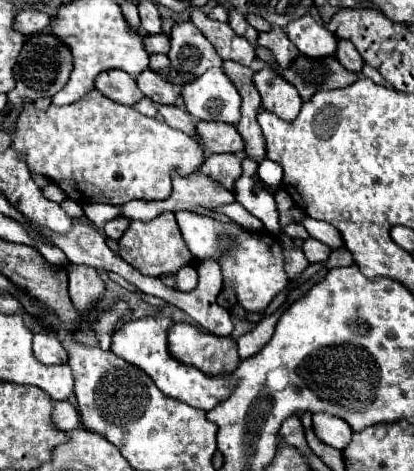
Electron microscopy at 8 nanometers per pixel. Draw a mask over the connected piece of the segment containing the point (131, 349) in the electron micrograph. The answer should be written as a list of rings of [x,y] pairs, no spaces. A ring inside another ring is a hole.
[[[162,315],[128,321],[128,323],[124,323],[122,329],[118,329],[114,333],[112,351],[118,357],[126,359],[128,363],[146,371],[152,377],[152,381],[162,389],[162,393],[166,393],[168,397],[174,397],[178,401],[184,401],[184,403],[204,409],[204,411],[214,409],[216,403],[222,403],[234,391],[234,375],[222,373],[220,377],[210,377],[192,365],[184,365],[184,363],[176,361],[168,349],[168,329],[170,327],[172,327],[172,321]]]

